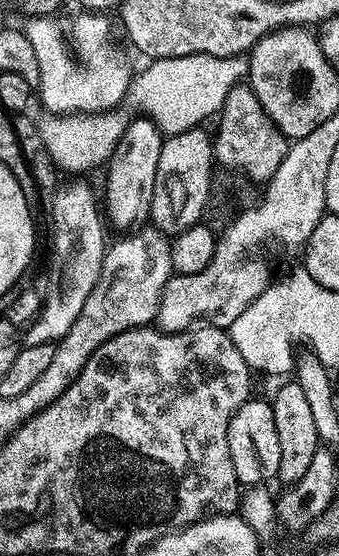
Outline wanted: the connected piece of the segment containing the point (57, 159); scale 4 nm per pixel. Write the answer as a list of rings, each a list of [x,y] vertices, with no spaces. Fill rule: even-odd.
[[[121,111],[62,113],[40,118],[43,147],[47,147],[47,155],[51,155],[58,170],[65,172],[66,169],[73,173],[69,175],[79,175],[83,169],[93,169],[96,165],[104,166],[115,151],[127,124],[127,117],[119,112]]]

